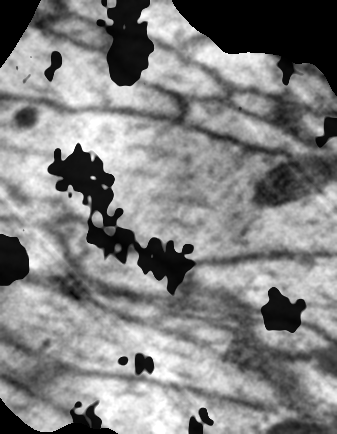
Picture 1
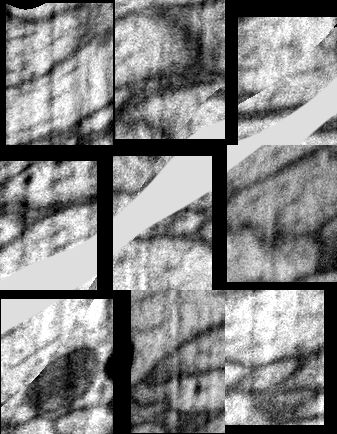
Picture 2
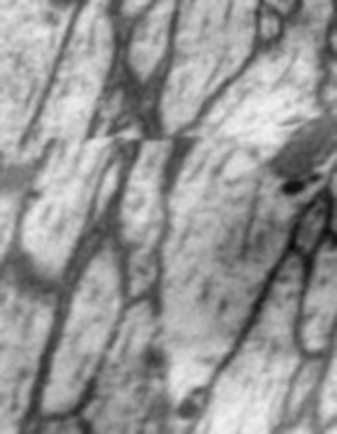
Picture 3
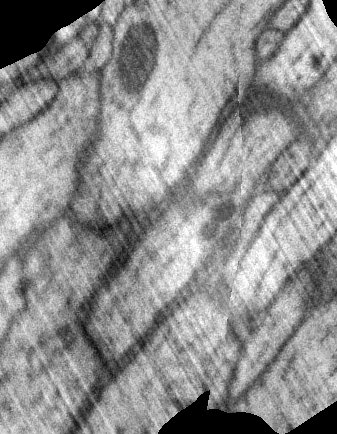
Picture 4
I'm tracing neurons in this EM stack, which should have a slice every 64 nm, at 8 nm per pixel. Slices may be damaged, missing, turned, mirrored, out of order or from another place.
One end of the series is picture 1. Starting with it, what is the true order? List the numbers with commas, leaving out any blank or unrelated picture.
1, 3, 2, 4

